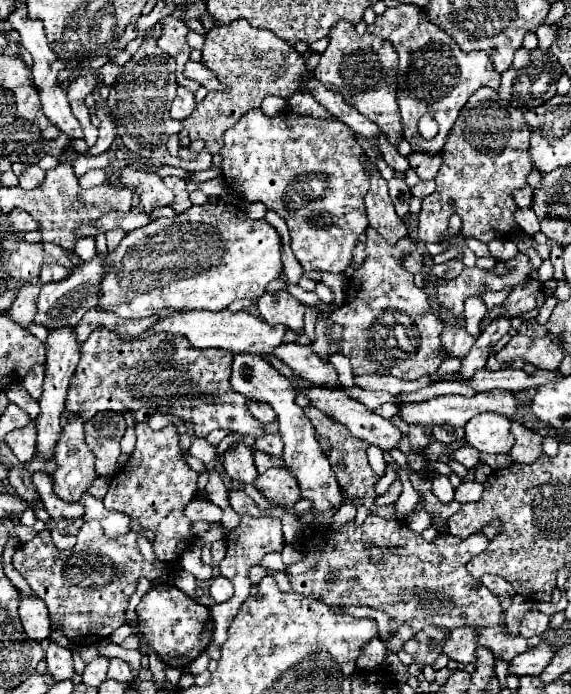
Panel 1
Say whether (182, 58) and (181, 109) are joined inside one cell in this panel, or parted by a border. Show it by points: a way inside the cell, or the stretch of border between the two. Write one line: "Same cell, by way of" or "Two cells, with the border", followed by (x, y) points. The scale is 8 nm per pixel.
Two cells, with the border (179, 87), (185, 87), (185, 89), (188, 89), (194, 95)

